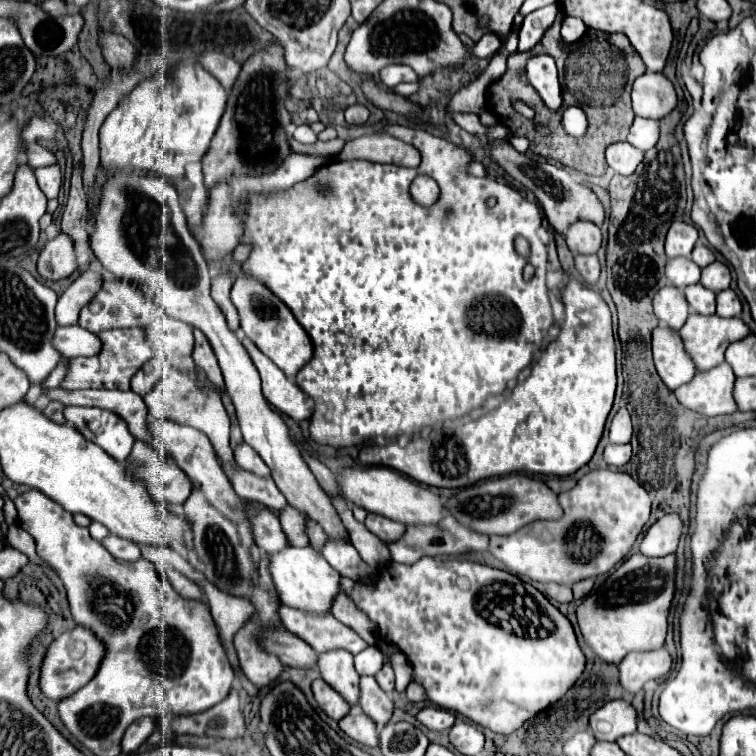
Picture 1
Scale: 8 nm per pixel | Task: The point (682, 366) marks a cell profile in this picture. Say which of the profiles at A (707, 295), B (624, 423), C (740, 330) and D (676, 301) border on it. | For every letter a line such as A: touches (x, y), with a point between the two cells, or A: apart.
A: apart
B: apart
C: touches (687, 351)
D: touches (669, 327)

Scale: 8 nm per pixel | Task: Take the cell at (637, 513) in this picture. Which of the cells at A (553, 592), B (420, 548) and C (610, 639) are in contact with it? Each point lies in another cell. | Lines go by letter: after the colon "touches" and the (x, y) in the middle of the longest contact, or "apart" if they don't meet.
A: touches (562, 584)
B: touches (488, 545)
C: touches (619, 563)

